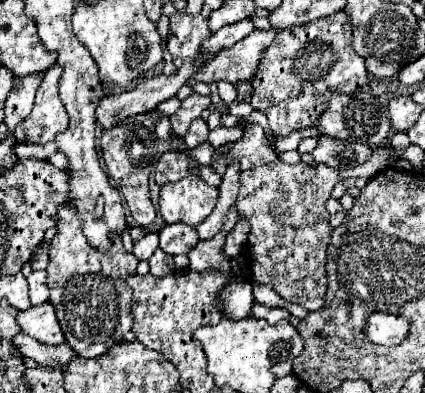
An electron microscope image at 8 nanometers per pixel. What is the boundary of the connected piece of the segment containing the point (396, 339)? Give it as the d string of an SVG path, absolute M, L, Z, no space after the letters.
M374 312L368 318L366 336L370 342L394 346L400 344L408 334L408 322L400 316L392 316L386 312Z

